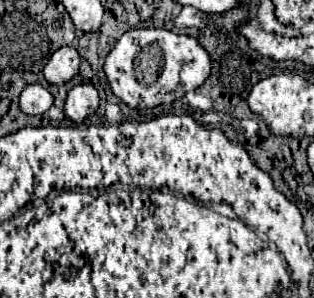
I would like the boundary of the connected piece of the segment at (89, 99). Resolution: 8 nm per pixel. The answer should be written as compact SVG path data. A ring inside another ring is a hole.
M77 85L67 93L63 113L73 123L83 123L87 115L93 115L99 105L99 93L93 85Z

